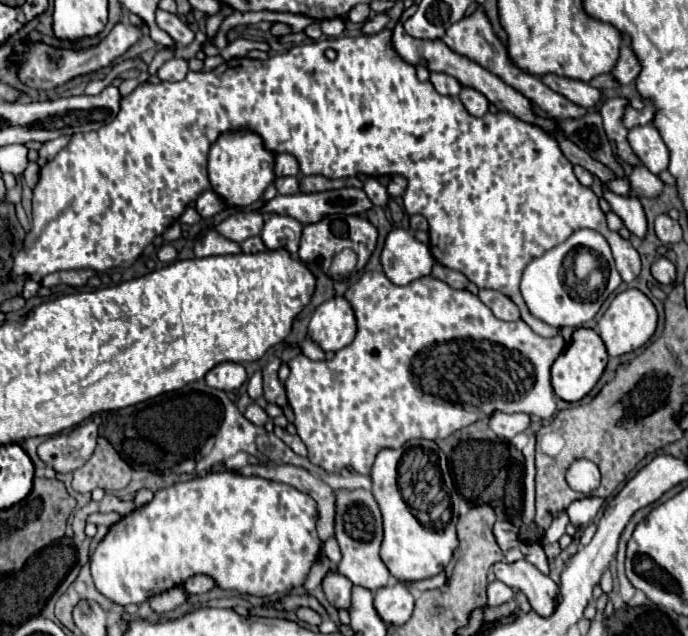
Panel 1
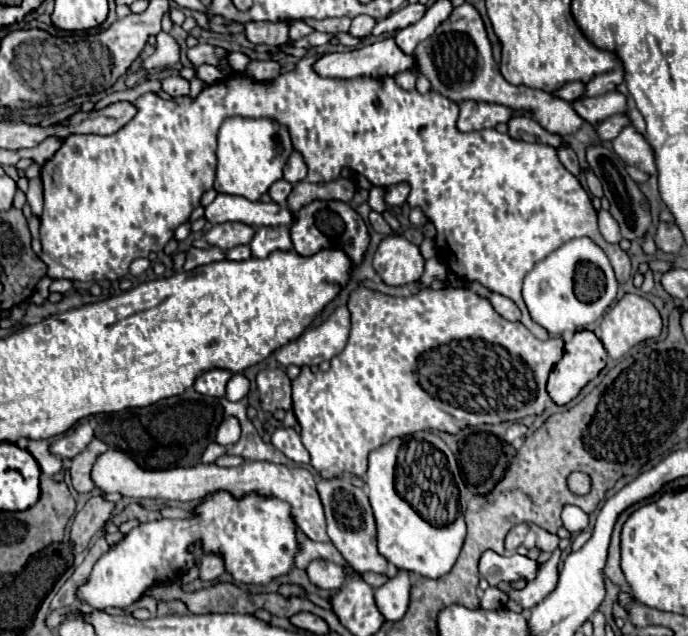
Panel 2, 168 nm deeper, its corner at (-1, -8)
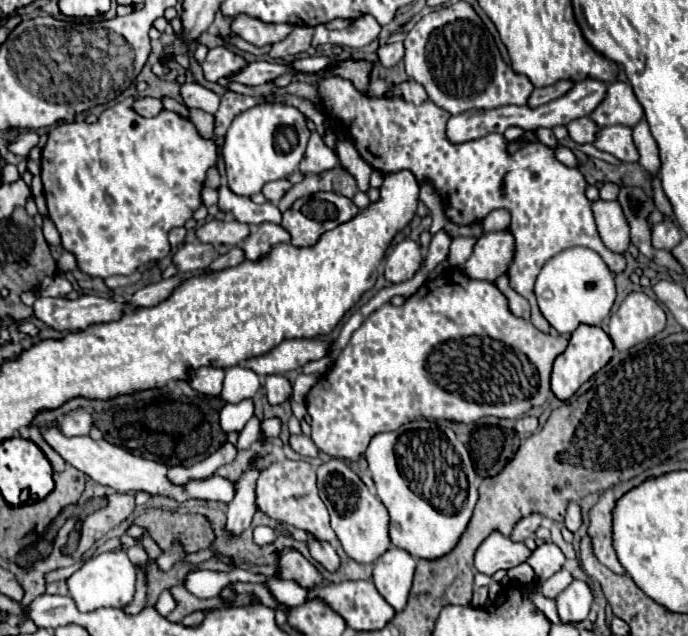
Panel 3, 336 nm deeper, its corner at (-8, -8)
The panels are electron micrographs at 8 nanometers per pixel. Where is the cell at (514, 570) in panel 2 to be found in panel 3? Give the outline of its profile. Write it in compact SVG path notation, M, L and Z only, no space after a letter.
M492 532L484 544L476 550L474 566L486 576L494 576L498 570L510 570L530 558L532 550L522 542L512 542L500 532Z

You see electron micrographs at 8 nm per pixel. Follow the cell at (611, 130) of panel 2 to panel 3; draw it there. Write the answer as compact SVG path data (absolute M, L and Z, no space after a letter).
M588 116L568 124L568 134L578 144L588 144L588 142L592 144L596 140L598 132L600 132L600 126L592 118L588 118Z

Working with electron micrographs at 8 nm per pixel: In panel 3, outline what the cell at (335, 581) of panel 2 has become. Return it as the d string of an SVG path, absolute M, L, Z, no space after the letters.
M312 540L312 542L308 544L308 548L310 548L312 558L314 558L320 566L324 566L328 572L336 572L336 570L340 568L340 556L336 554L336 550L334 550L328 542Z

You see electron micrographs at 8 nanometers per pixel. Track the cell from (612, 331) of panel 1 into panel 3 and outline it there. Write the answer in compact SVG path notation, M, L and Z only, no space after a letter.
M632 292L610 316L608 336L618 350L628 350L656 334L666 326L662 306L644 292Z

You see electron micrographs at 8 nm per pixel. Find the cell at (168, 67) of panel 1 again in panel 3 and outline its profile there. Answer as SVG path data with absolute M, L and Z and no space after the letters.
M184 82L180 86L180 94L182 94L186 106L202 108L204 112L210 112L210 114L216 114L218 106L220 106L220 96L216 96L212 90L200 86L198 82Z

